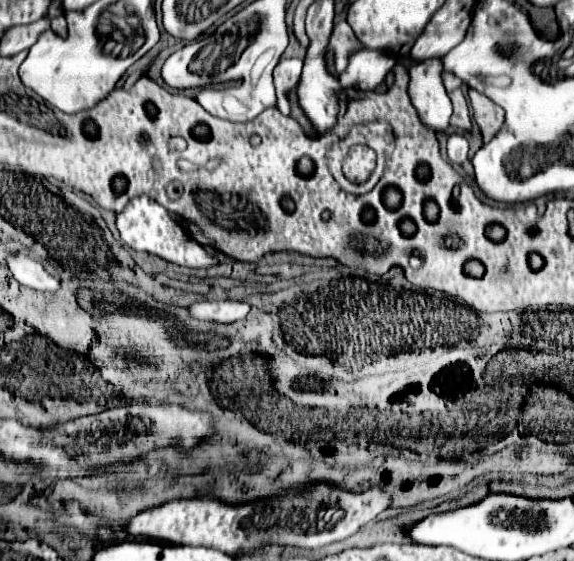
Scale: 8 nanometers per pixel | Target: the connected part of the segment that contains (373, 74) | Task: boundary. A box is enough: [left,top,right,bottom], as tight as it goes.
[339,48,396,90]

